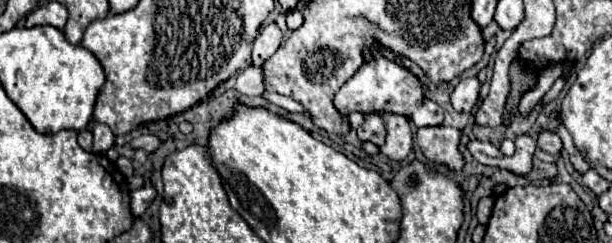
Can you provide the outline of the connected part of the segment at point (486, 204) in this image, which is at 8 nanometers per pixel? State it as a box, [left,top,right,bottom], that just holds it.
[477,197,493,225]

